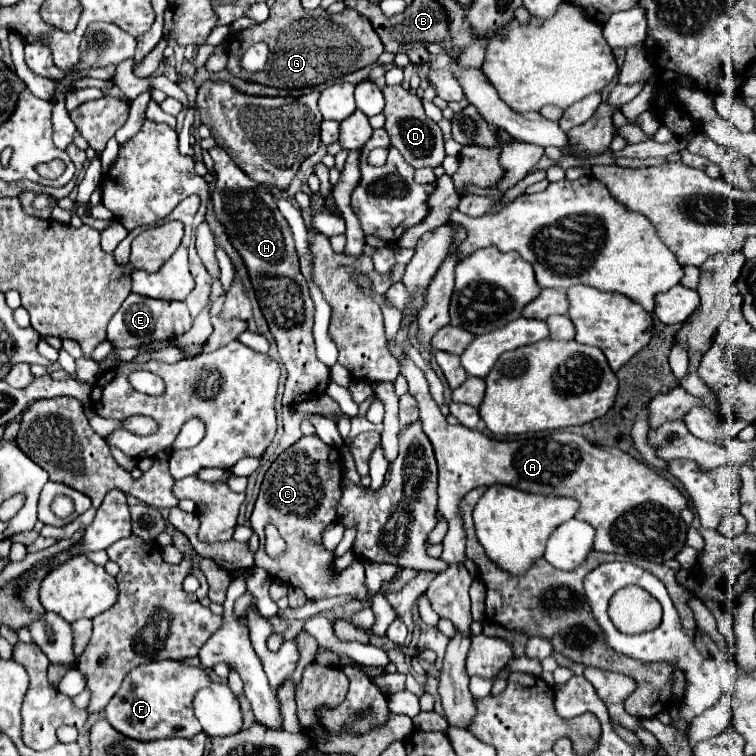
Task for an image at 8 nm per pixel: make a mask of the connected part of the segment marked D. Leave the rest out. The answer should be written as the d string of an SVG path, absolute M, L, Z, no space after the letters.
M400 85L398 87L384 87L382 93L386 99L386 107L384 107L386 125L384 125L384 129L388 131L392 145L406 157L406 161L412 167L438 167L438 165L442 165L442 159L446 157L442 133L440 133L438 125L426 117L420 97L406 91Z

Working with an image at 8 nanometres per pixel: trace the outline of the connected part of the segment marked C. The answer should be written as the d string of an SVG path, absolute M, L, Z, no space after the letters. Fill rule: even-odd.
M302 437L282 455L278 455L278 459L266 471L258 501L250 517L252 529L260 537L260 547L256 551L256 567L266 569L272 579L284 581L290 587L300 587L308 599L326 599L346 593L352 593L358 599L368 597L362 561L354 561L344 571L336 571L334 551L328 551L322 545L324 529L336 521L336 505L342 493L340 479L340 451L336 447L326 445L318 437ZM266 525L274 525L286 541L286 553L280 559L270 559L264 551Z

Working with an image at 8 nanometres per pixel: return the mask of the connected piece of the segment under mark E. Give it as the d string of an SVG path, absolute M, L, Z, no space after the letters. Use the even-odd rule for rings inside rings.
M130 293L122 303L122 307L110 319L108 339L114 343L114 347L134 347L154 339L166 339L170 335L182 335L190 329L190 325L192 317L184 301L156 301L150 297Z

